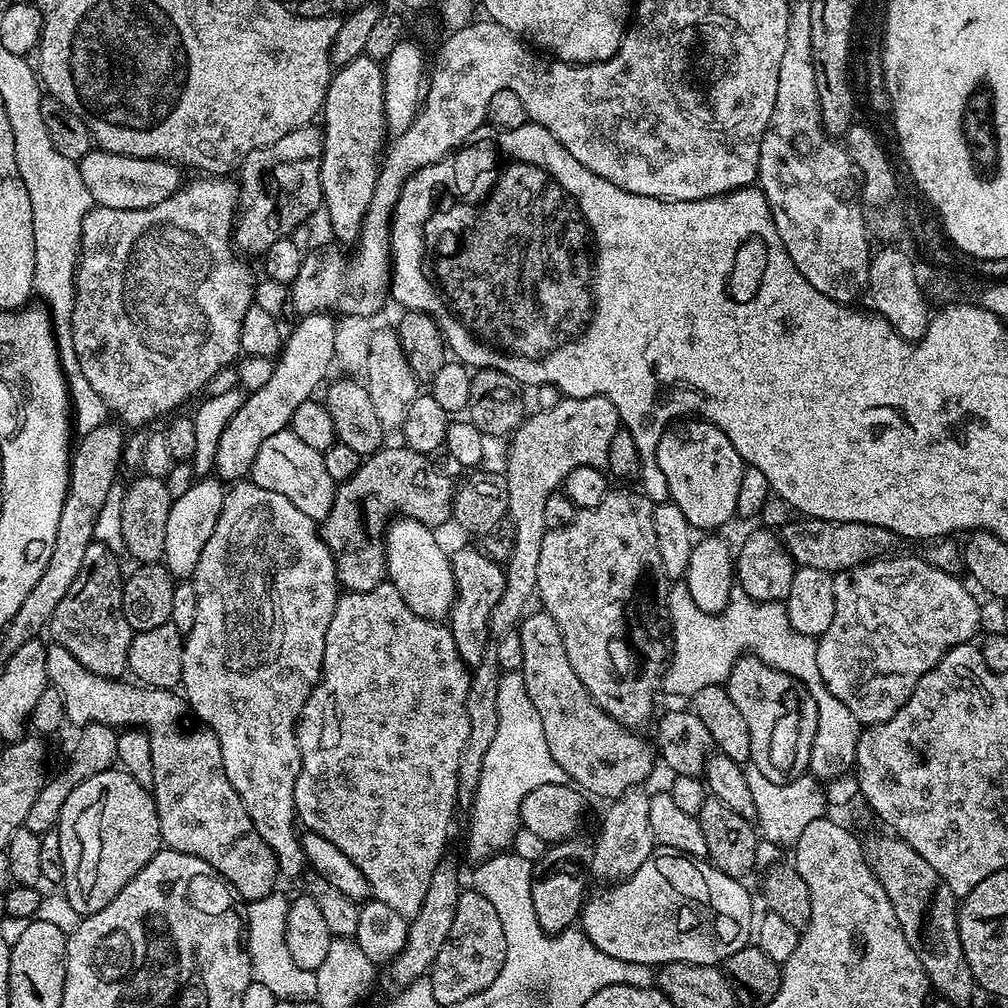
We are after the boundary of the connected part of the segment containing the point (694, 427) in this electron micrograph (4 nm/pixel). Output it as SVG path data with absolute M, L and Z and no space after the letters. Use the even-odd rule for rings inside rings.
M680 418L669 424L658 442L656 465L658 470L662 470L664 481L668 483L671 503L676 504L678 510L682 510L682 514L686 514L688 523L693 529L716 530L719 529L716 528L719 524L724 524L736 516L738 486L742 483L746 465L738 450L734 450L730 438L726 438L726 434L717 424L712 424L703 418Z

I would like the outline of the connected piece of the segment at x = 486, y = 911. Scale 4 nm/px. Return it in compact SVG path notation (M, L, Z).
M461 891L458 911L454 913L454 926L450 926L450 934L446 942L442 942L442 950L438 950L438 958L434 958L430 969L434 998L442 1006L454 1006L462 1002L462 998L486 990L486 986L498 978L502 962L506 962L504 931L498 914L494 914L494 906L482 898L480 892Z

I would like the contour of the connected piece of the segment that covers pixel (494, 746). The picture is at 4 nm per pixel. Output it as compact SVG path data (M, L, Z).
M519 672L503 673L498 682L498 728L494 742L490 742L490 750L486 750L482 778L470 805L472 817L468 820L468 856L472 859L471 863L482 864L489 856L501 855L513 843L516 831L521 827L520 803L530 790L538 786L563 784L565 780L562 766L554 762L554 754L550 754L550 746L546 746L546 730L542 730L542 718L538 718L538 710L534 710L534 702L530 702L530 694L526 694L523 676Z

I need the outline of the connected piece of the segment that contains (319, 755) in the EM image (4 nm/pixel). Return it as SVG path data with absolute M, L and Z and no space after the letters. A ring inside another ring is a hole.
M385 582L374 586L374 590L365 592L344 592L336 601L334 618L330 618L330 630L326 630L324 670L310 698L306 698L296 726L296 744L300 747L300 773L294 786L294 806L299 823L307 831L322 834L326 842L334 842L334 846L338 846L338 850L342 850L342 854L346 854L346 858L350 858L350 862L354 862L354 866L358 866L358 870L366 874L372 896L407 918L422 910L422 898L426 898L430 878L434 878L434 870L446 856L444 847L448 844L448 827L452 824L452 811L458 808L458 758L470 734L470 718L466 714L469 679L470 669L462 662L454 646L451 627L439 620L427 620L414 614L414 610L410 610L410 606L402 602L402 594L398 594L392 584Z

